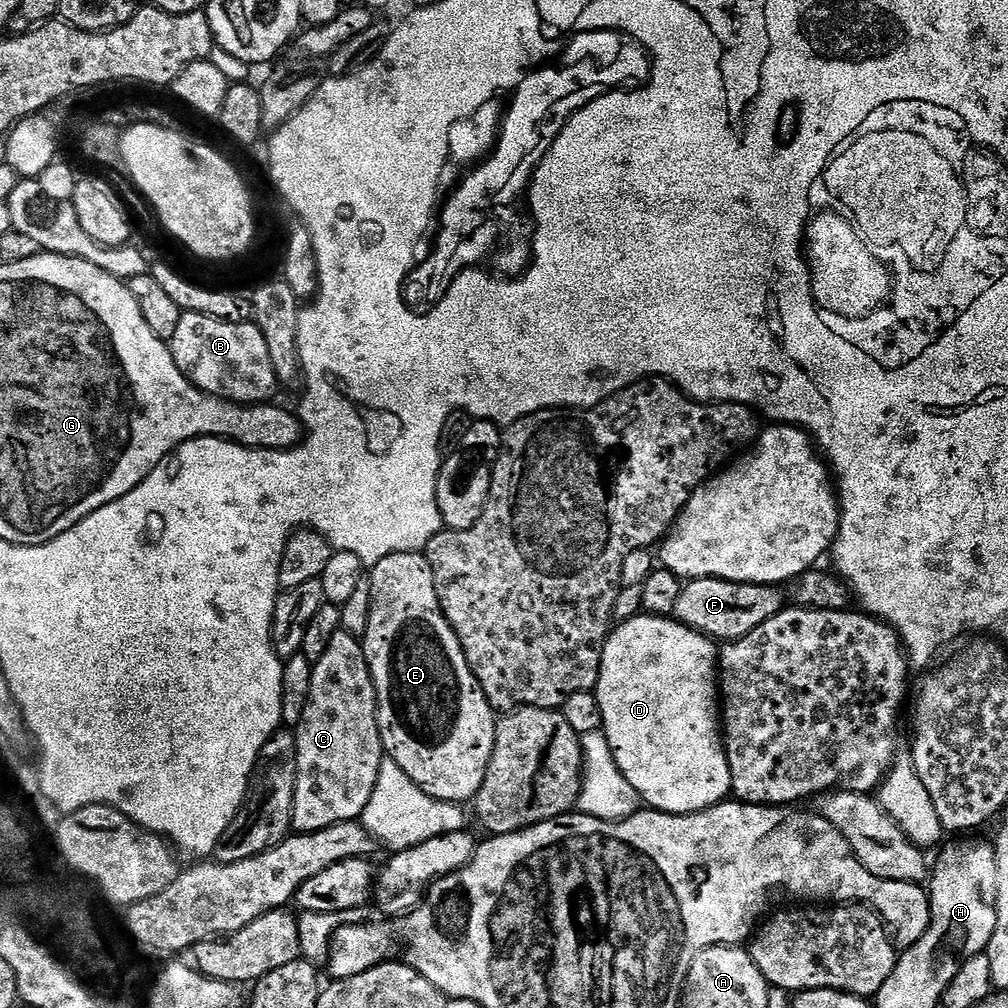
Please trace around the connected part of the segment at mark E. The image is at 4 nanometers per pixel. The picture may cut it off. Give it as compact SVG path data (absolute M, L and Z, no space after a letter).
M403 552L402 554L390 554L382 556L378 563L371 565L370 579L372 589L370 590L370 626L366 626L366 634L362 637L364 646L364 657L368 663L368 669L372 672L372 681L376 687L376 713L378 714L378 726L380 727L380 737L384 743L384 751L387 759L394 761L402 770L414 781L419 788L430 798L435 800L445 800L451 804L461 806L475 801L478 790L486 778L486 770L490 766L490 758L494 754L496 745L496 721L497 713L494 711L492 703L486 698L478 678L470 670L466 662L464 647L460 645L460 640L456 636L455 630L450 626L450 622L444 617L444 611L440 609L438 594L434 586L434 574L432 567L424 552Z

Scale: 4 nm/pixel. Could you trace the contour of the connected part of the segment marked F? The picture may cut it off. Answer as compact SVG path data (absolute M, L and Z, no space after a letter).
M702 578L687 581L678 594L675 619L696 632L703 632L713 642L737 640L750 630L762 626L774 614L786 607L786 596L779 587L771 584L739 584L718 578Z

